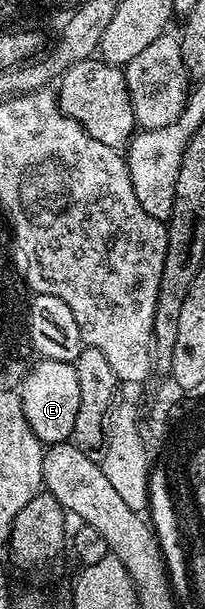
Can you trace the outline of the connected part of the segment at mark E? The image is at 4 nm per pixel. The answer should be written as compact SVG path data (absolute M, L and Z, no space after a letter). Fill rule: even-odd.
M39 358L36 363L36 366L32 365L28 369L27 375L23 377L23 384L17 391L25 420L29 420L29 428L33 428L40 442L66 442L73 432L73 424L77 424L77 404L81 400L75 363L48 358Z

